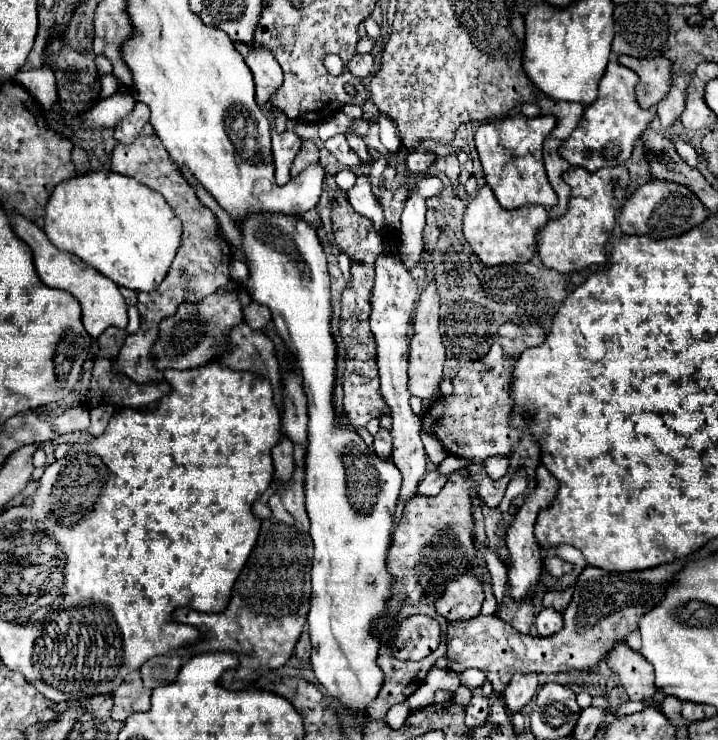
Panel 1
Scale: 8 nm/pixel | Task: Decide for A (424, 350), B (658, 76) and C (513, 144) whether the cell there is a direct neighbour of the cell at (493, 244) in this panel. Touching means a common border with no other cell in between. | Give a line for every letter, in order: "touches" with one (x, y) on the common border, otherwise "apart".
A: apart
B: apart
C: touches (505, 207)

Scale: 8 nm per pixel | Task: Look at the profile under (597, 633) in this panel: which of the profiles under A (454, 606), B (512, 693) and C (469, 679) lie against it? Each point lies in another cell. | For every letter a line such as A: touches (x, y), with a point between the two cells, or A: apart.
A: touches (465, 619)
B: touches (516, 673)
C: touches (477, 669)

